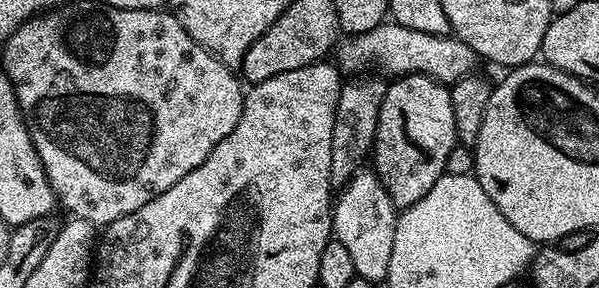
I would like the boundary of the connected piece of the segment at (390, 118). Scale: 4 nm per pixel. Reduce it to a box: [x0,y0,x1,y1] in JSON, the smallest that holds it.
[373,75,457,209]

